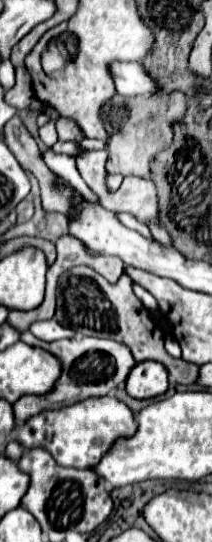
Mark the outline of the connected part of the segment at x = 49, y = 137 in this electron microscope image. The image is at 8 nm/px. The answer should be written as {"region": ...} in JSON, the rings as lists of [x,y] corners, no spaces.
{"region":[[[51,117],[51,123],[45,123],[39,127],[39,139],[47,145],[53,147],[57,143],[57,131],[55,131],[55,117]]]}

